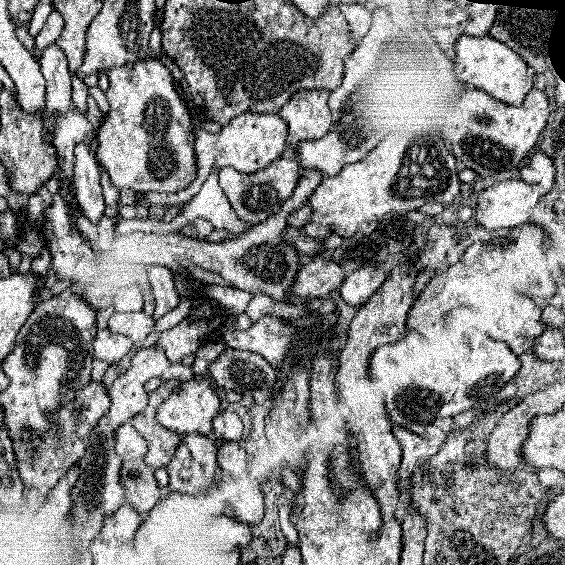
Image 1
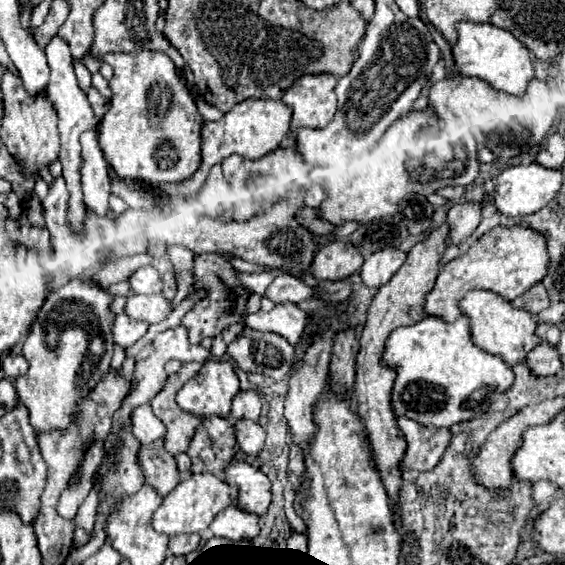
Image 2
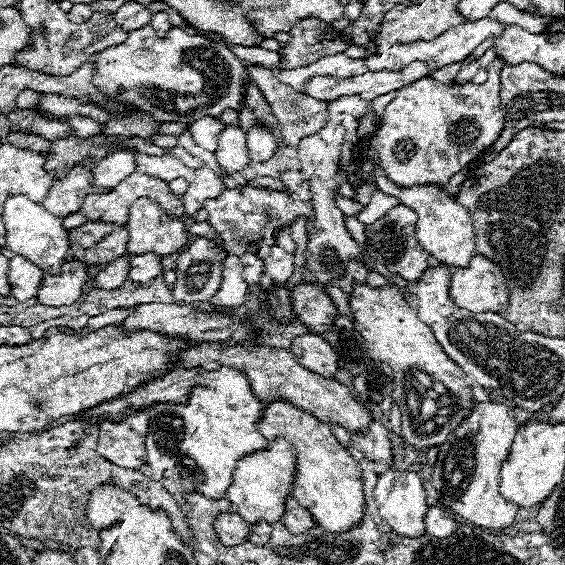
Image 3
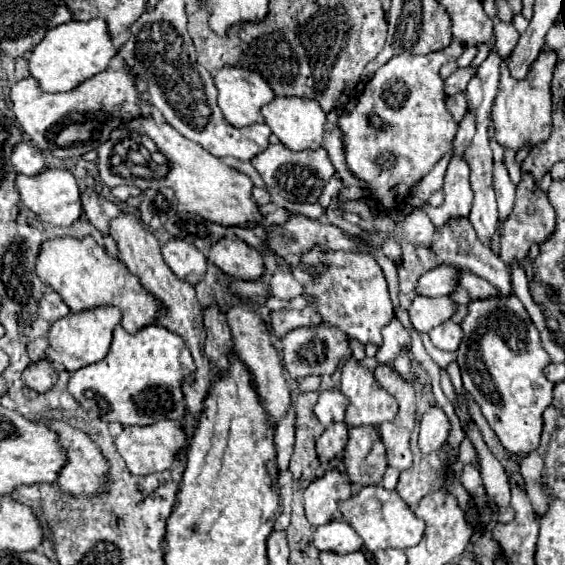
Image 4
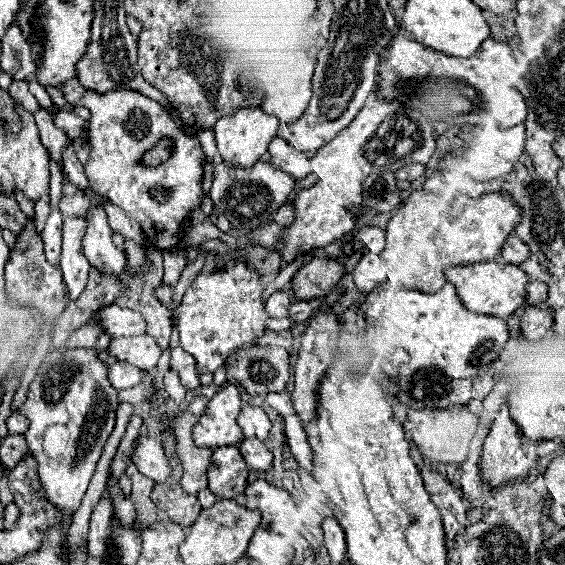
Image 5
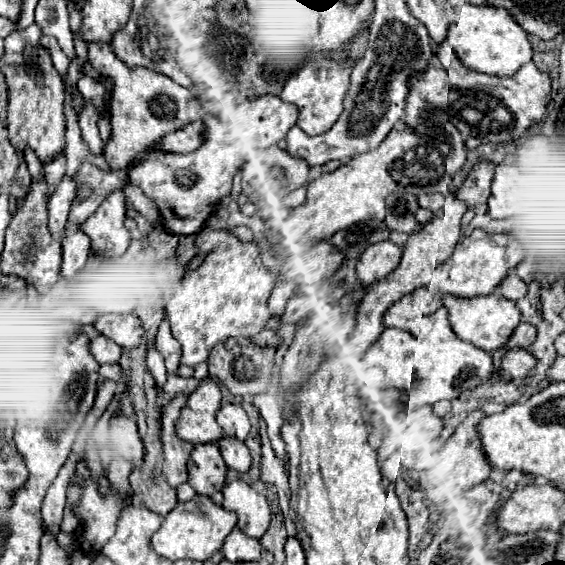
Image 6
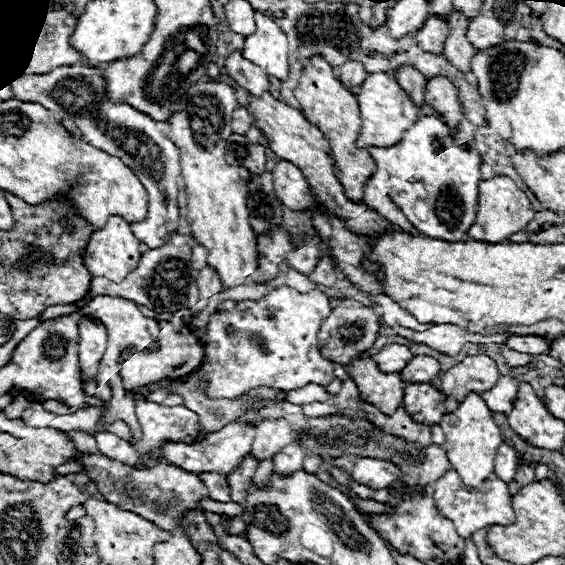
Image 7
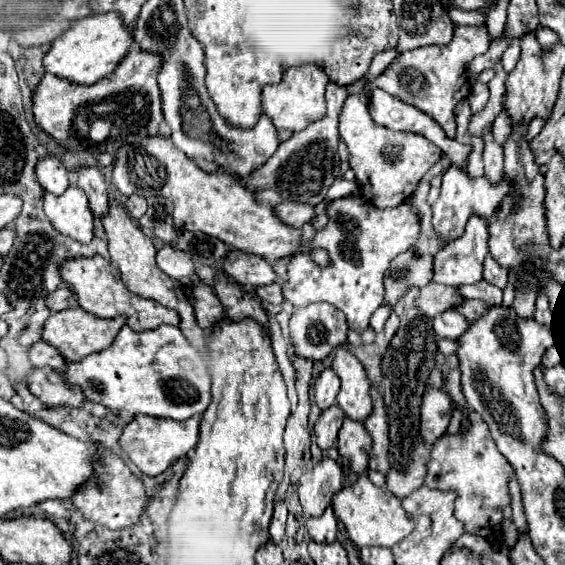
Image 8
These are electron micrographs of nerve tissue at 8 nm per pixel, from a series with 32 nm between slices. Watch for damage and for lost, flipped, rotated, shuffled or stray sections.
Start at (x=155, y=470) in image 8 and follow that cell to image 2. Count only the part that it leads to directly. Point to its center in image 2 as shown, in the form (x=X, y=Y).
(x=425, y=447)

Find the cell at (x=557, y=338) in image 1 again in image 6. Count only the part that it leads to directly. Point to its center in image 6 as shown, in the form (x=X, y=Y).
(x=515, y=365)

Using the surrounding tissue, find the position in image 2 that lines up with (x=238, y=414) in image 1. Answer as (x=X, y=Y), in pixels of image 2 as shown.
(x=258, y=396)

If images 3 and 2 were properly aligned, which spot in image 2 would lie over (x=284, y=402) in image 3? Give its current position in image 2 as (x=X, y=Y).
(x=423, y=298)

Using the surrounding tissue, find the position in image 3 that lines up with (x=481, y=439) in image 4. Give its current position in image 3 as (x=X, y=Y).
(x=102, y=112)

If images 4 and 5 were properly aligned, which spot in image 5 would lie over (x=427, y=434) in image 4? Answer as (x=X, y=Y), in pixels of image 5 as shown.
(x=161, y=465)

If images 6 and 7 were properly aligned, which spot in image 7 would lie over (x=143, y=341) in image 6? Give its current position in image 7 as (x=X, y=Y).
(x=294, y=417)

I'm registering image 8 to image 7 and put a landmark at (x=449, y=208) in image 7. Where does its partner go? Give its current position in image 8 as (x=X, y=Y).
(x=175, y=390)

